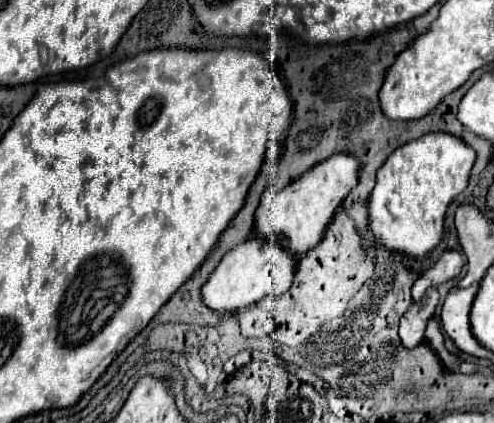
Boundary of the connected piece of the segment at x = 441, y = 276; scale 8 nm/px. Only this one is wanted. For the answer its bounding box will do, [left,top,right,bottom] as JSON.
[412,250,464,302]

